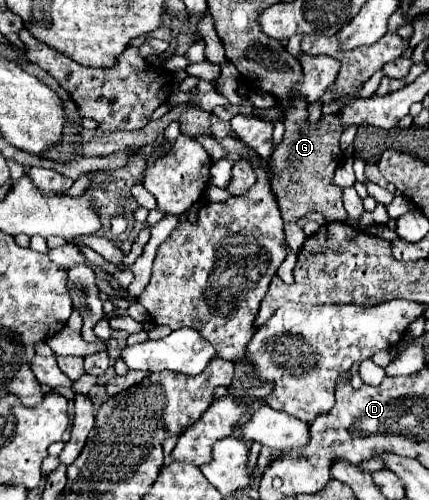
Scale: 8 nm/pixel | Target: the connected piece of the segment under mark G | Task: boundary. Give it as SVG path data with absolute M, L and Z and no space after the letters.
M303 98L293 100L293 110L283 110L287 116L285 120L285 136L283 142L277 146L277 150L271 154L271 164L273 164L273 178L271 178L271 188L279 198L281 214L285 222L295 222L297 218L309 214L309 212L319 212L325 216L327 222L343 222L345 220L345 210L341 202L341 188L333 184L333 174L339 166L339 136L341 136L341 126L337 114L323 116L317 126L307 124L307 102Z

